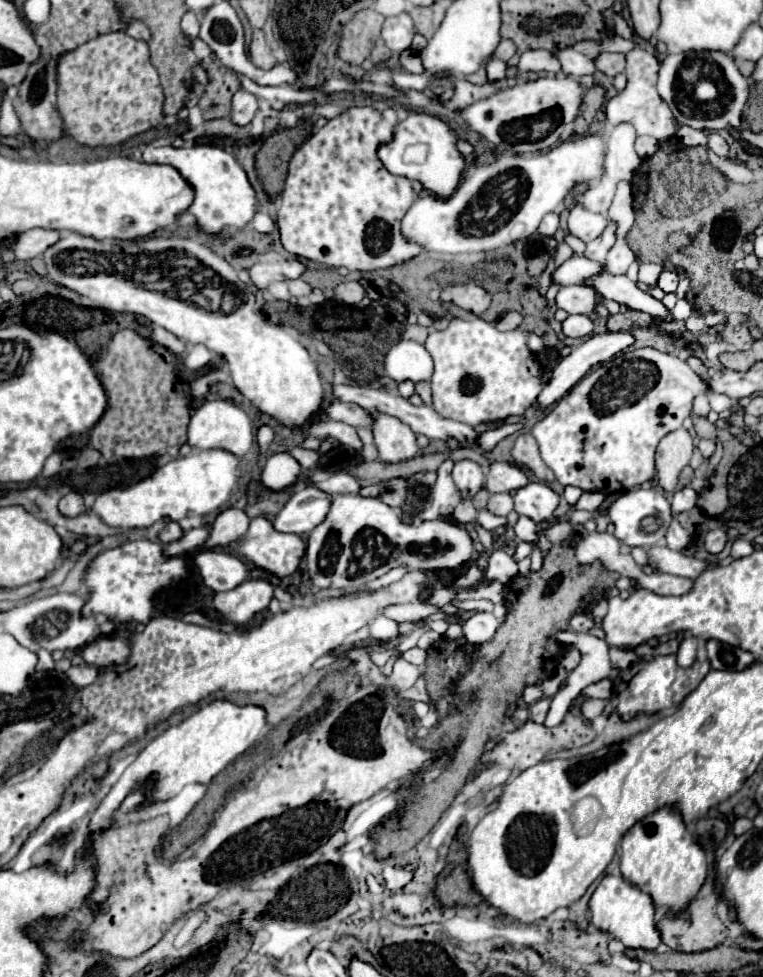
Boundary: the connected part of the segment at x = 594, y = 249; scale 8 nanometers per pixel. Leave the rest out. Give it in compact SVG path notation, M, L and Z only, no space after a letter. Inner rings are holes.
M609 224L609 228L607 228L599 238L595 238L593 242L587 244L583 256L589 258L589 260L603 262L605 256L607 256L607 252L609 252L609 248L613 246L613 242L615 242L615 226Z

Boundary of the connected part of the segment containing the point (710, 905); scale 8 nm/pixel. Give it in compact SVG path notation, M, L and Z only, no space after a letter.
M711 870L707 882L703 884L703 888L695 896L695 900L689 904L689 908L683 912L683 916L679 916L679 918L667 916L667 918L661 918L655 922L655 928L661 936L661 942L677 952L681 952L681 950L683 952L703 952L703 950L711 950L711 948L717 948L719 944L723 944L729 930L713 912L713 908L717 906L717 898L719 896L713 890L713 870Z

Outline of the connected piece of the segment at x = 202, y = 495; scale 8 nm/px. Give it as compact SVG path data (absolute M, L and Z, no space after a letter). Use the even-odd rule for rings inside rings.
M203 450L175 458L161 466L155 474L143 478L127 488L111 488L97 494L93 512L113 528L147 528L163 520L175 520L187 516L205 516L219 510L231 496L241 476L239 458L225 450Z

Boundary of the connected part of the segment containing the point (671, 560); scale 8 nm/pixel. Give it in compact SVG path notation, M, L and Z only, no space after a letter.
M651 546L647 548L647 554L649 554L649 564L655 570L675 576L685 576L691 580L699 576L699 572L707 568L707 564L711 564L711 560L697 560L693 556L685 556L683 552L671 550L667 546Z

